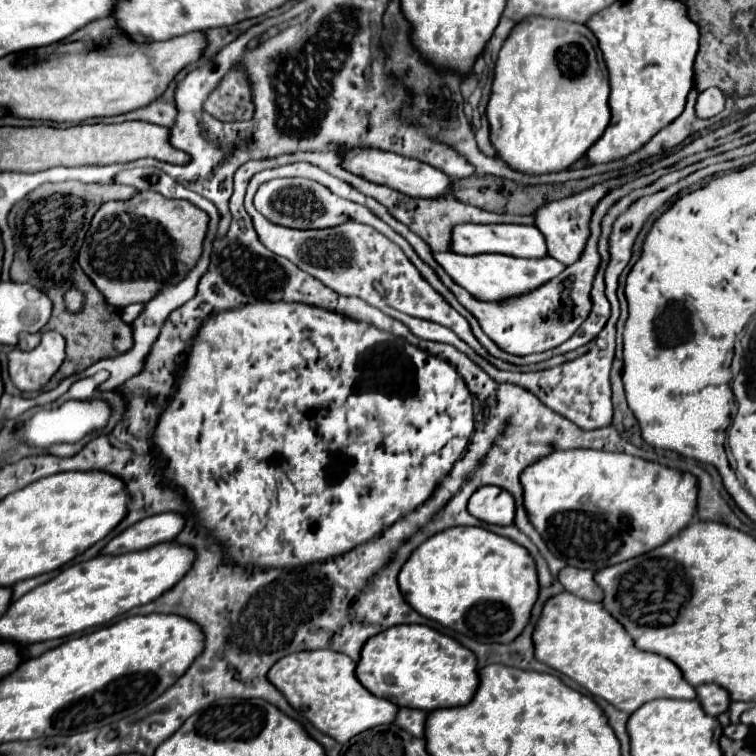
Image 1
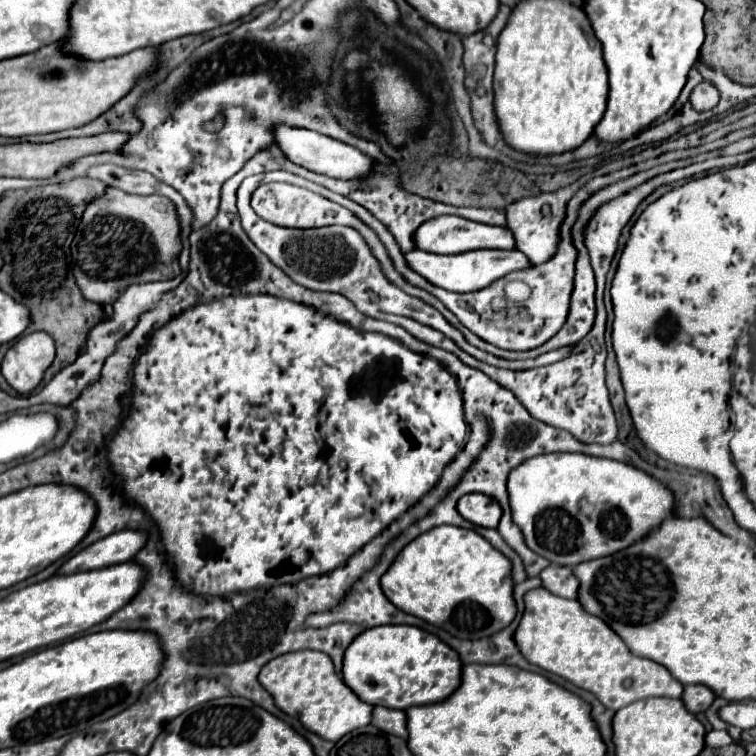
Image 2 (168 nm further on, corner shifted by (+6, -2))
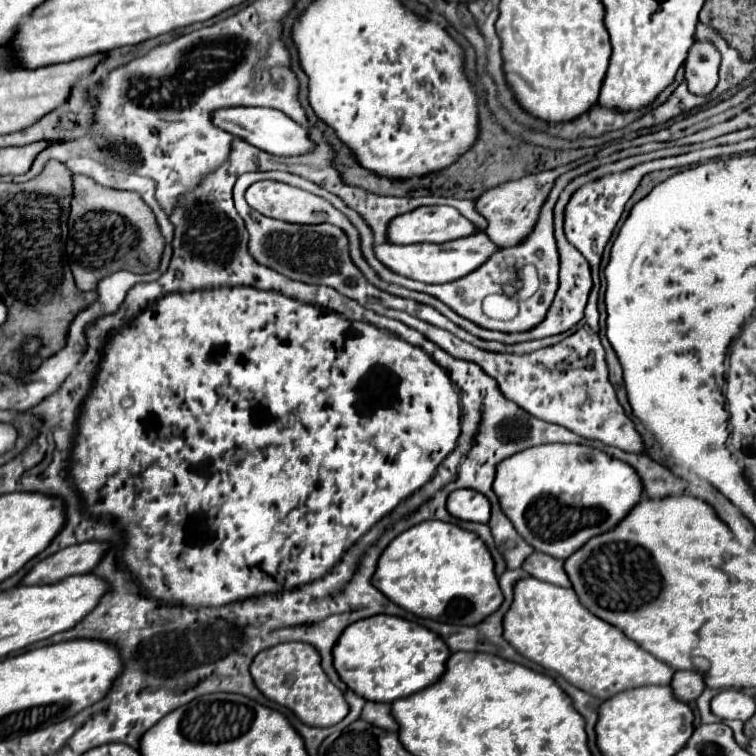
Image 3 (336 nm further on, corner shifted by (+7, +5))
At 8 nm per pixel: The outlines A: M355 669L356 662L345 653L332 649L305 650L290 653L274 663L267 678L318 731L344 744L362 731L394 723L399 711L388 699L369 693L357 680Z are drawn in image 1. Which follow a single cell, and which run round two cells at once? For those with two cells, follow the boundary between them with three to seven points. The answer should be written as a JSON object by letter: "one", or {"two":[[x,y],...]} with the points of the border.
{"A":"one"}

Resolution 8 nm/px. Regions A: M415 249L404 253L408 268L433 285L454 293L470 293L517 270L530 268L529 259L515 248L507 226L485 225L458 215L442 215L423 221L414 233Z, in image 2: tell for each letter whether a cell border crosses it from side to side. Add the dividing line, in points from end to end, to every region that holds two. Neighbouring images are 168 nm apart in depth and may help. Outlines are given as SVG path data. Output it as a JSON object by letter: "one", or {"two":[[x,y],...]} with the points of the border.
{"A":{"two":[[416,248],[439,254],[455,254],[479,248],[512,248],[515,250]]}}

